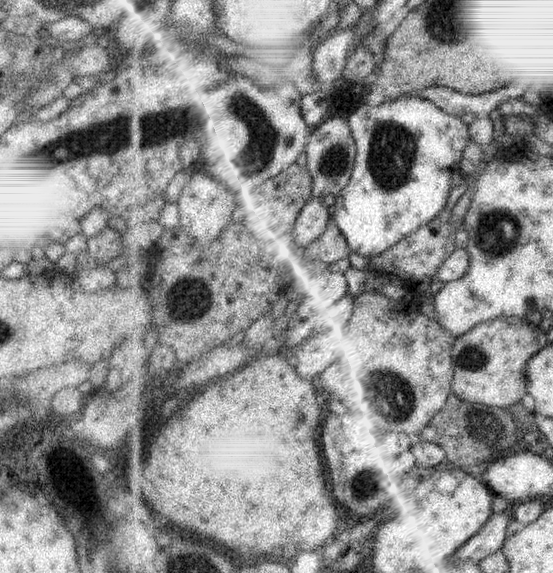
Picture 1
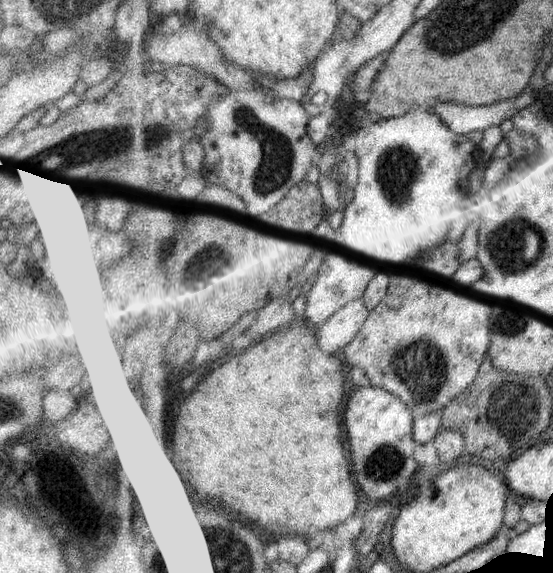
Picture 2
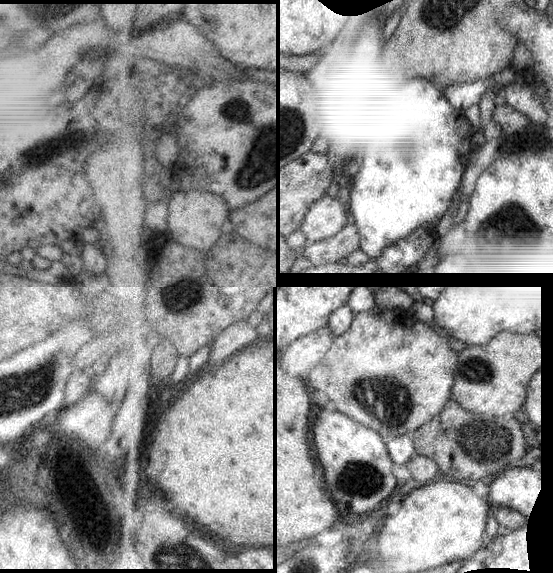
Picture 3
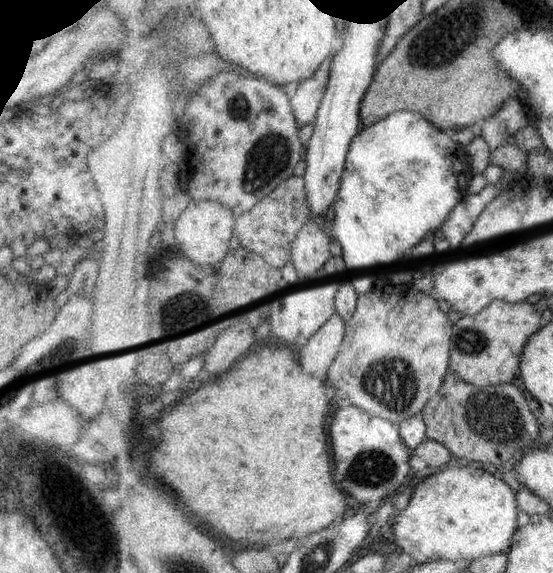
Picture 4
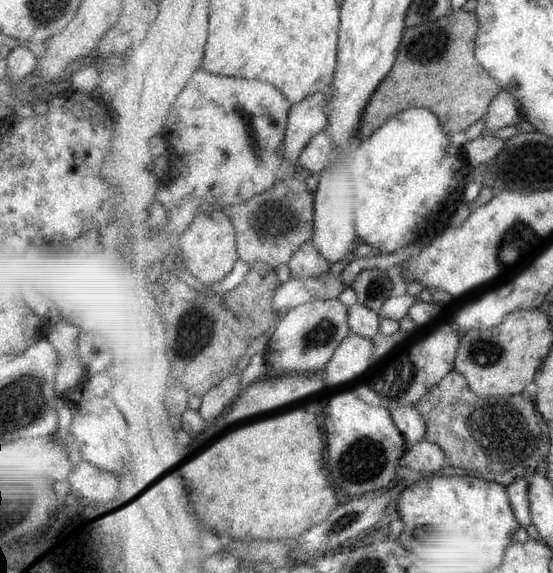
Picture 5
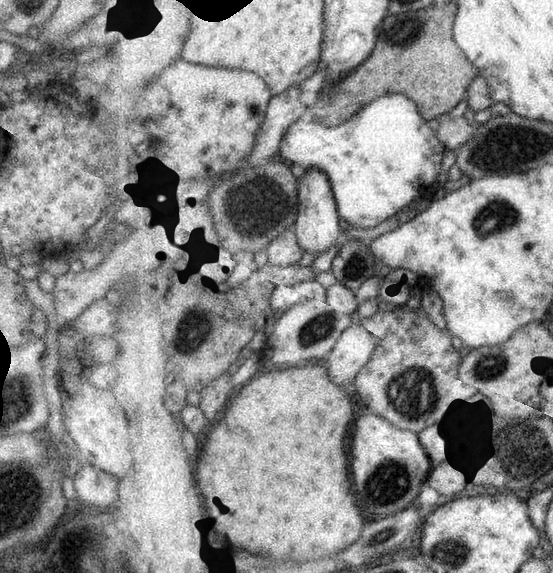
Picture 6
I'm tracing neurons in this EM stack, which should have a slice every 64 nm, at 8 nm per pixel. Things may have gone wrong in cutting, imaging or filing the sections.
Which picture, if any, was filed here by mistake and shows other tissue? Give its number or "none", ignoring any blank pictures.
none

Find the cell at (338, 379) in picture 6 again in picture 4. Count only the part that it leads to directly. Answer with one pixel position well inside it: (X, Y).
(317, 357)

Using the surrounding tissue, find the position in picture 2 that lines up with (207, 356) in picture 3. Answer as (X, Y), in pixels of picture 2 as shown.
(233, 345)

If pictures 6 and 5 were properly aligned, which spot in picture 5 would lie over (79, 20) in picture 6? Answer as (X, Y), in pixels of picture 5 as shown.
(93, 30)

